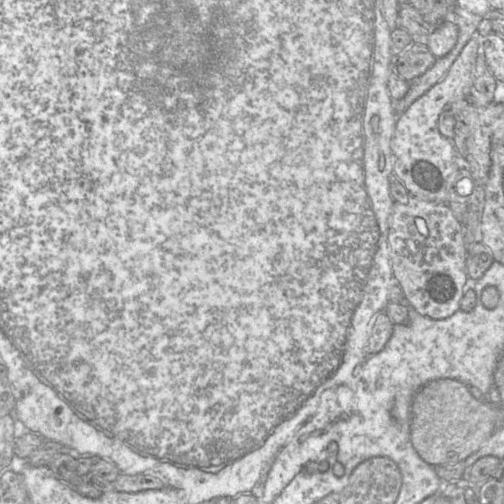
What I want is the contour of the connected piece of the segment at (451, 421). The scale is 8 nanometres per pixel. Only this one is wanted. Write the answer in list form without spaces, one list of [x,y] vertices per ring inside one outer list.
[[[437,379],[414,396],[410,438],[418,455],[429,465],[455,464],[476,452],[501,422],[500,409],[490,402],[476,400],[466,384],[455,379]]]

